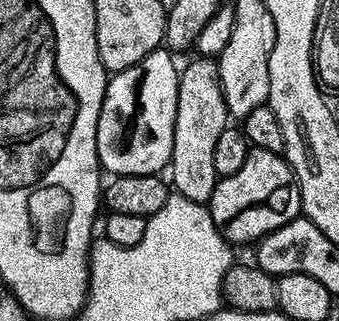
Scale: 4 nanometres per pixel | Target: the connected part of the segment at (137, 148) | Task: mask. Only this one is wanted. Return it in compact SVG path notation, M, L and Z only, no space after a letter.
M165 47L157 48L136 66L115 72L109 77L106 93L102 99L102 109L96 130L98 163L114 176L124 174L158 174L171 163L173 154L173 126L177 116L177 88L180 68L174 65L175 57Z

